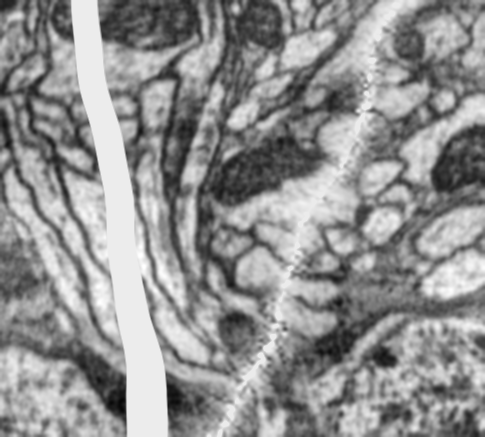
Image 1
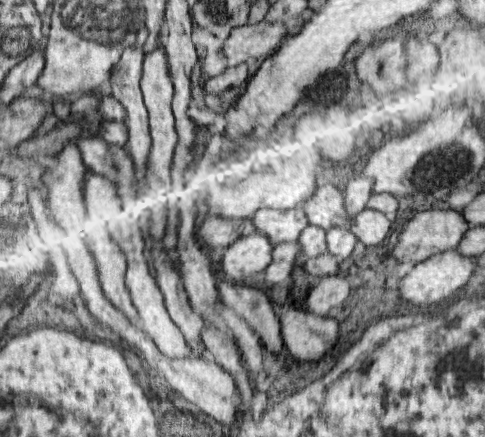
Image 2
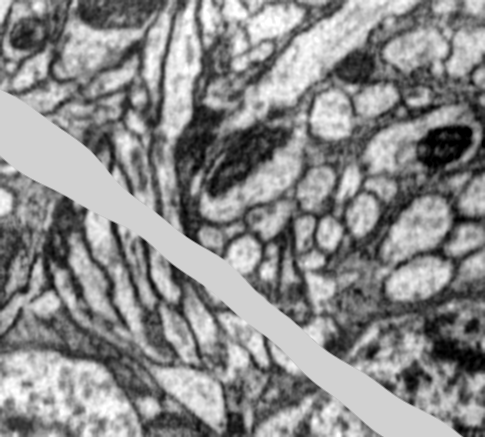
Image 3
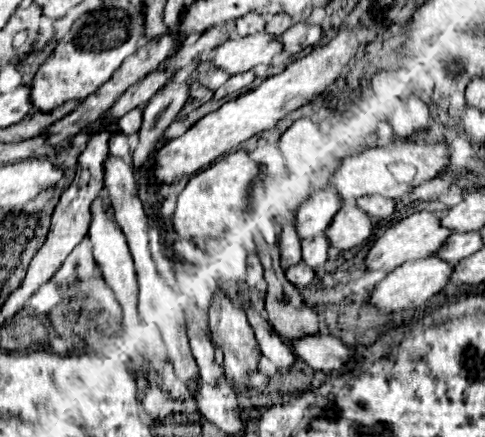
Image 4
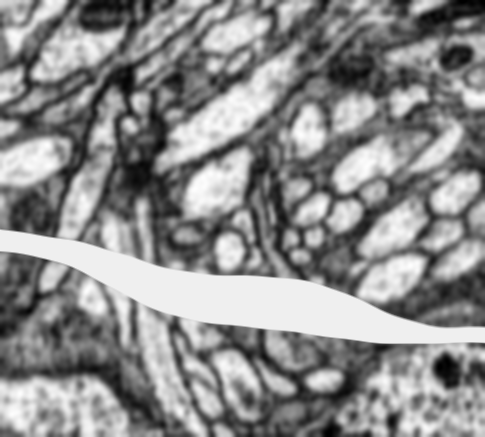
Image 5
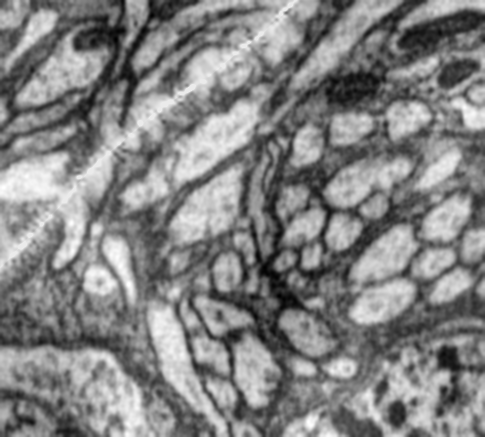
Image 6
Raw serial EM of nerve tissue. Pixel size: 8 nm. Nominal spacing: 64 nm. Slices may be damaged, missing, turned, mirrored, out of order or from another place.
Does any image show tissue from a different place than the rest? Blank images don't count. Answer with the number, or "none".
none

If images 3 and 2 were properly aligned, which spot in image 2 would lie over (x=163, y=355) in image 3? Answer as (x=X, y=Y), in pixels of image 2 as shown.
(x=172, y=345)

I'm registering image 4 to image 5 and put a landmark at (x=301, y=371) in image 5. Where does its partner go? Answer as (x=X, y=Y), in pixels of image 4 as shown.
(x=304, y=345)

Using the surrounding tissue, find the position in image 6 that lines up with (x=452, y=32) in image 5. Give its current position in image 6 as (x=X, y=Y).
(x=454, y=45)

